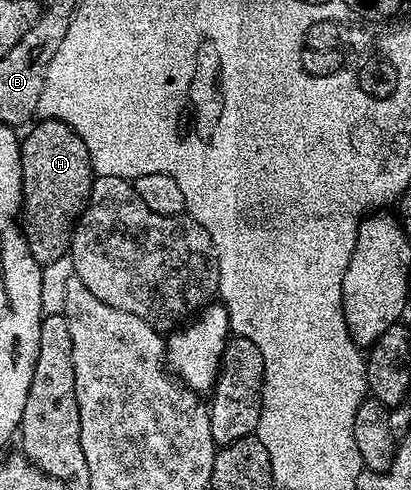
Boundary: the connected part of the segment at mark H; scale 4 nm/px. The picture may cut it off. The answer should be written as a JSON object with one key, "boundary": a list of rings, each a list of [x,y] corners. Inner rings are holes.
{"boundary":[[[41,119],[29,131],[21,137],[23,232],[31,255],[44,266],[68,254],[73,228],[89,202],[95,174],[87,143],[67,123]]]}

